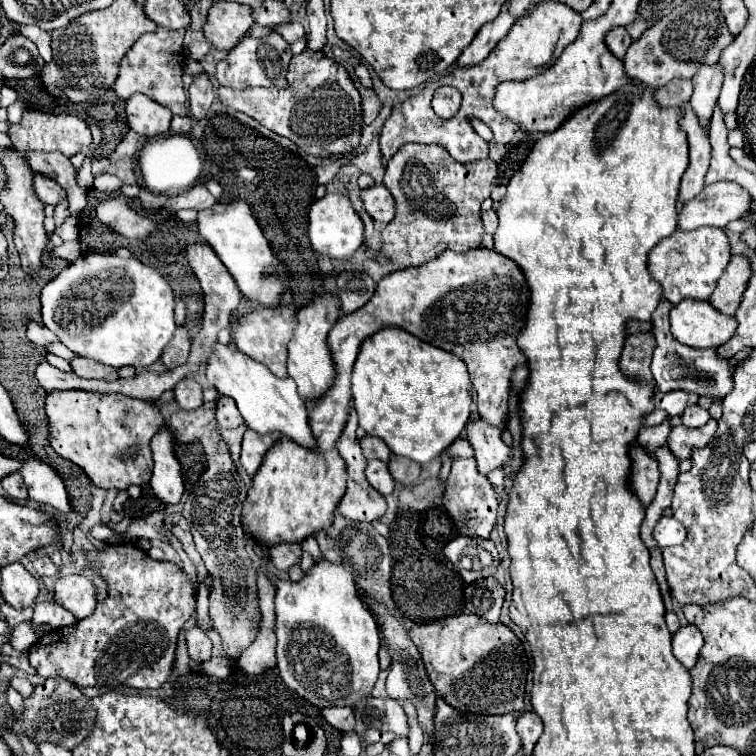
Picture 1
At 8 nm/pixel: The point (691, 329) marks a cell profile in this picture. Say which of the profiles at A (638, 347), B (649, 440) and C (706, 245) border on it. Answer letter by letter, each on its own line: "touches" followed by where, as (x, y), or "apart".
A: apart
B: apart
C: touches (691, 298)

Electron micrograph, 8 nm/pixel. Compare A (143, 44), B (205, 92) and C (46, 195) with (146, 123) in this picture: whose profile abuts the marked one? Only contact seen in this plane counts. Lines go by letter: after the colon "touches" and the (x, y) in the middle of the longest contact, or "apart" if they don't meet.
A: touches (153, 100)
B: apart
C: apart

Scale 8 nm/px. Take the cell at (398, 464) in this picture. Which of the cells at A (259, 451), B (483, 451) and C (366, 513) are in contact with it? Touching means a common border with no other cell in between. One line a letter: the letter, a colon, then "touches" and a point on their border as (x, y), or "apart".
A: apart
B: apart
C: apart

